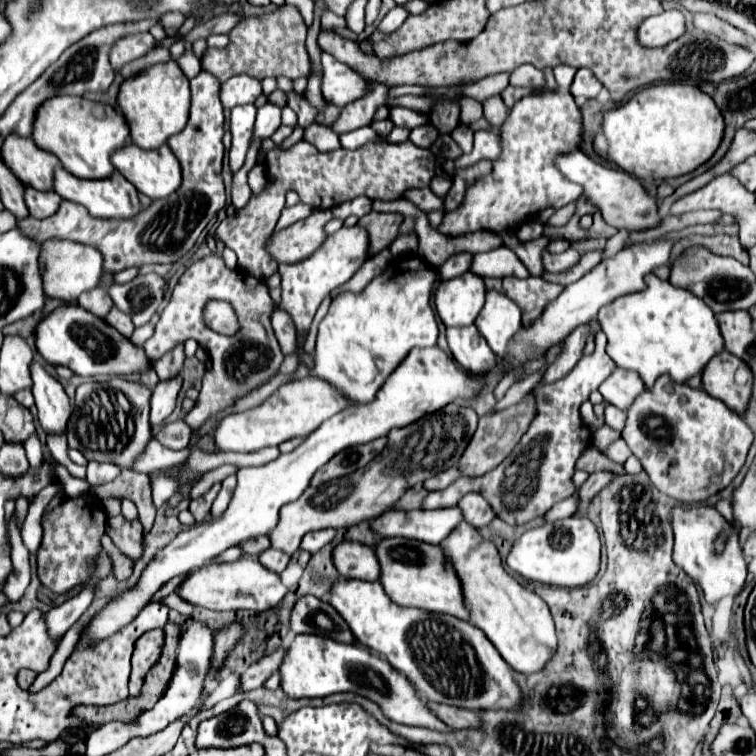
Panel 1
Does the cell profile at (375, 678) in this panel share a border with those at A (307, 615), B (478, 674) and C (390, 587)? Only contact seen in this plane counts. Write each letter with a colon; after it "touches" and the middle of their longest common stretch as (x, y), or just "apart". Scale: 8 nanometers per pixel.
A: touches (329, 638)
B: touches (395, 669)
C: apart

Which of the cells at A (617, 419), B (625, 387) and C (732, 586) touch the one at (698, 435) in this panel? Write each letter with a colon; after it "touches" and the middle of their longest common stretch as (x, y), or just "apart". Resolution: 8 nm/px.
A: touches (624, 422)
B: touches (635, 398)
C: touches (689, 504)

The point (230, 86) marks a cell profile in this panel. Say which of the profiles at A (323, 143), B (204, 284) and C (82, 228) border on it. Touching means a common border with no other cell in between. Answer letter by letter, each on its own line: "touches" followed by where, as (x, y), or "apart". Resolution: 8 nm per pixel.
A: apart
B: apart
C: touches (219, 96)

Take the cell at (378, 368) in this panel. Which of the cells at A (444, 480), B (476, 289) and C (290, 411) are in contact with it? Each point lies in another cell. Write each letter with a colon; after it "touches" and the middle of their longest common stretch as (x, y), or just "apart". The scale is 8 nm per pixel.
A: apart
B: touches (432, 291)
C: touches (331, 385)

